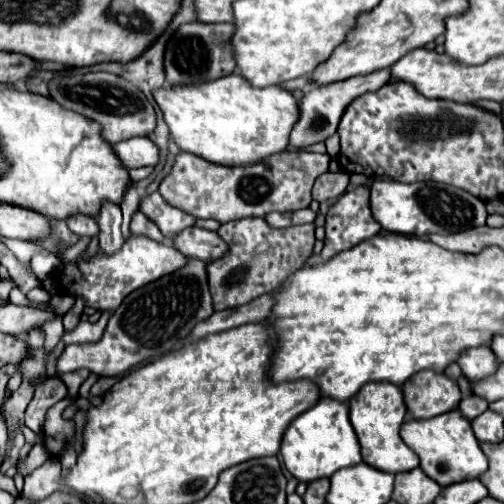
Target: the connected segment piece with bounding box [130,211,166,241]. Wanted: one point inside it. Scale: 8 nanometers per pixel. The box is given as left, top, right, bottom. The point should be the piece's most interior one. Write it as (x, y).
(140, 224)

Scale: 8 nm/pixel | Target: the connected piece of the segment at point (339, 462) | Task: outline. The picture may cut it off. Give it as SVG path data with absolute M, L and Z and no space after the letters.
M322 397L314 407L298 415L286 429L282 437L282 447L280 455L284 459L286 469L304 483L322 479L322 477L332 477L338 469L352 467L362 463L360 455L360 443L358 437L352 429L350 417L348 417L348 405L340 403L336 399Z

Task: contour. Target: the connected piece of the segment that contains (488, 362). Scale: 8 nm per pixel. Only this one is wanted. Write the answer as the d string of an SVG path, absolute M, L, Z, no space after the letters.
M488 345L482 347L472 347L468 351L462 351L458 357L458 365L464 371L464 375L468 377L468 381L476 381L476 379L484 379L484 375L492 375L492 371L496 371L496 361L494 361L494 353Z

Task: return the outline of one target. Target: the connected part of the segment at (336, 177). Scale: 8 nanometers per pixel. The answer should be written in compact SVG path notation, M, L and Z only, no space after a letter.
M344 171L338 173L324 173L316 179L314 183L314 193L312 197L322 203L322 201L330 201L330 199L338 199L350 185L350 175Z

